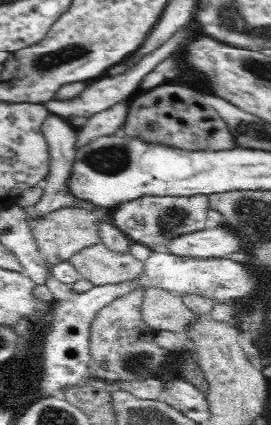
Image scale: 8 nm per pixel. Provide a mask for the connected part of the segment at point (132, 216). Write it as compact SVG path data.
M197 194L192 197L142 197L120 205L109 214L110 220L133 242L158 250L172 238L206 229L209 210L209 196Z

